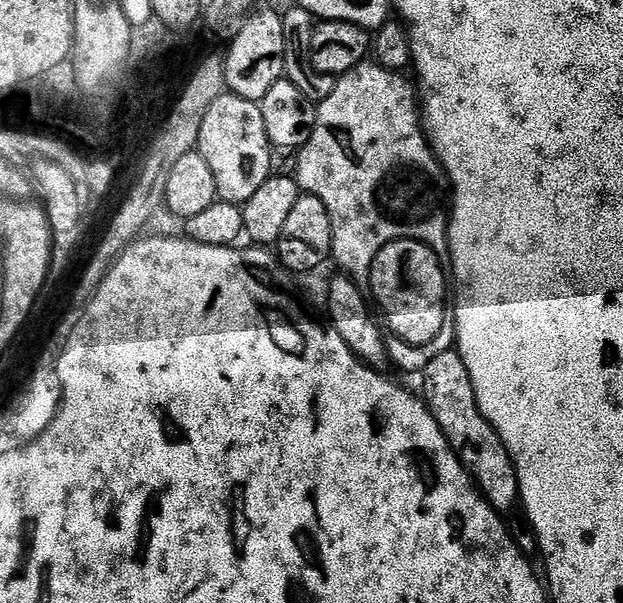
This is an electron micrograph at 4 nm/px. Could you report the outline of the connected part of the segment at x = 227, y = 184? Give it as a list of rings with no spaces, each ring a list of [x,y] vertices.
[[[223,94],[206,111],[198,150],[214,173],[217,197],[231,204],[243,206],[274,172],[274,149],[266,134],[266,122],[262,122],[260,105],[241,96]]]

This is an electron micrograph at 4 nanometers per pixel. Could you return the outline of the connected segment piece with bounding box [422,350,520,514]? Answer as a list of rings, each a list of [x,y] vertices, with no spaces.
[[[453,350],[438,355],[423,370],[424,392],[422,399],[427,404],[434,422],[442,430],[446,442],[472,477],[479,493],[489,506],[501,514],[517,511],[520,504],[520,487],[516,477],[516,467],[512,465],[512,456],[498,438],[494,426],[486,422],[474,394],[474,386],[464,369],[459,352]]]

